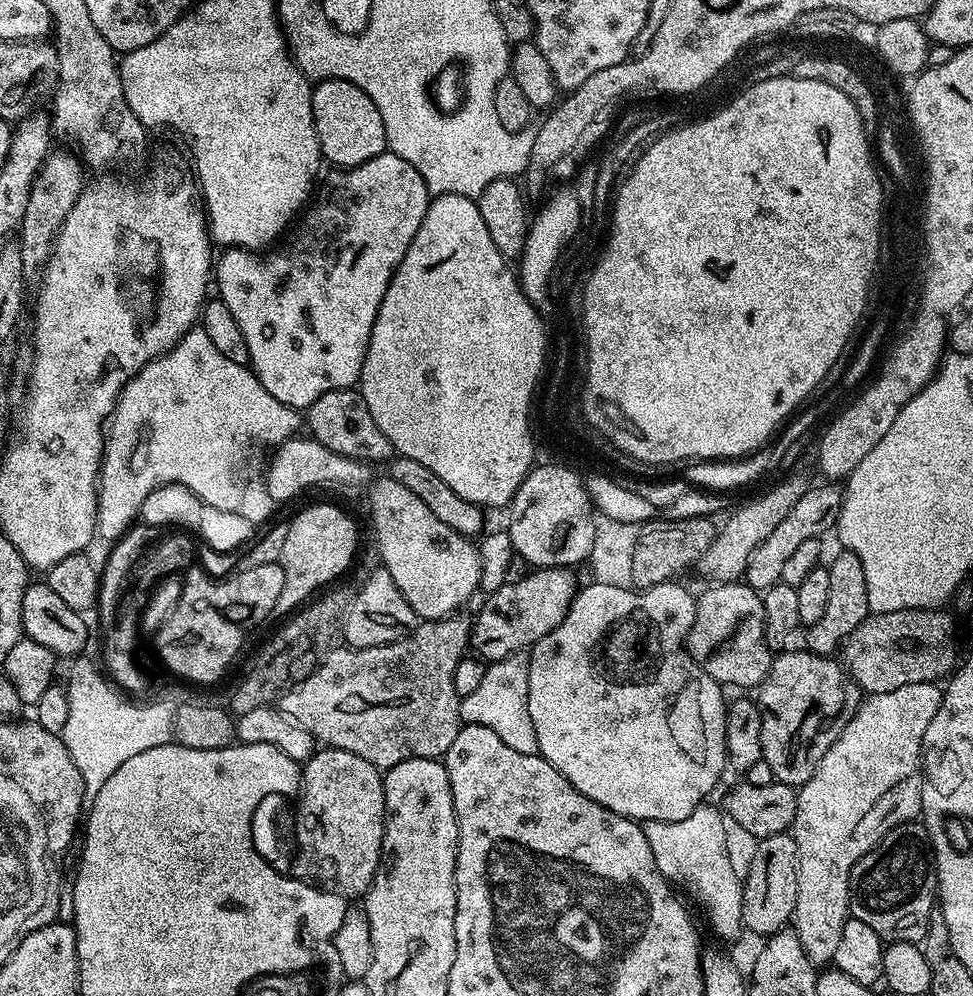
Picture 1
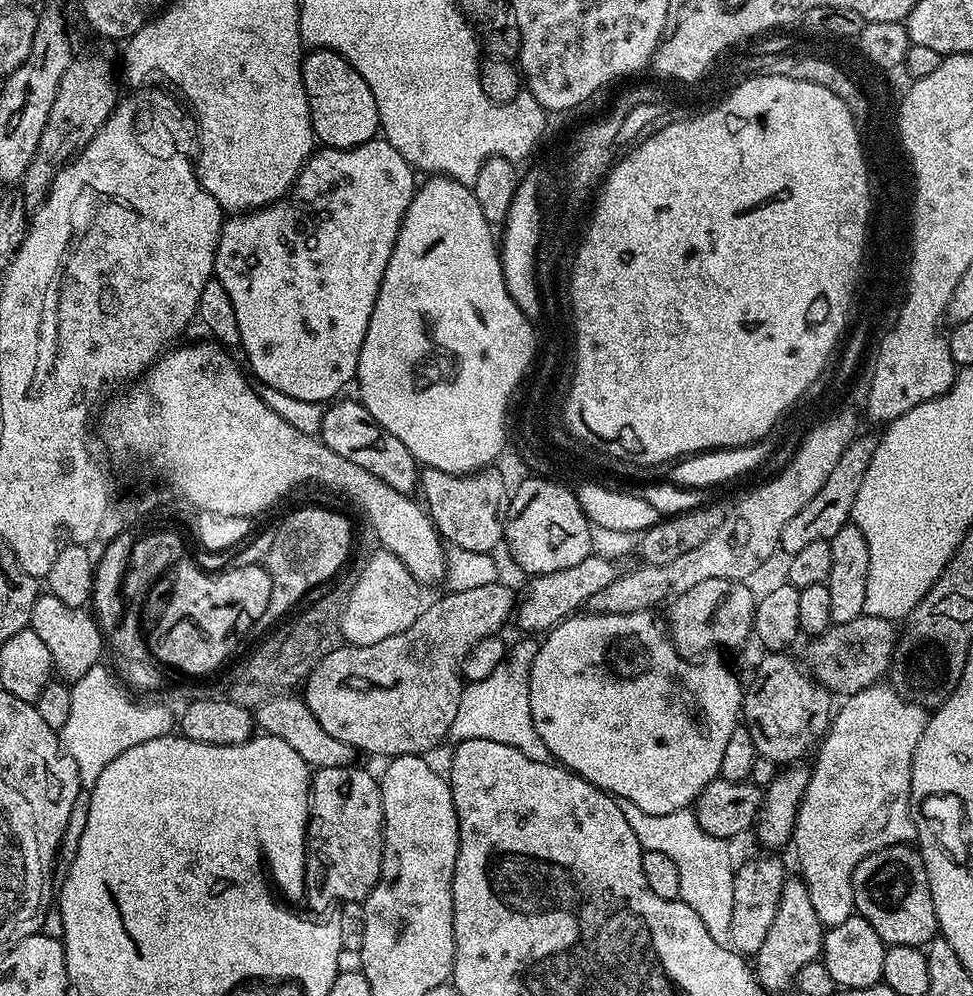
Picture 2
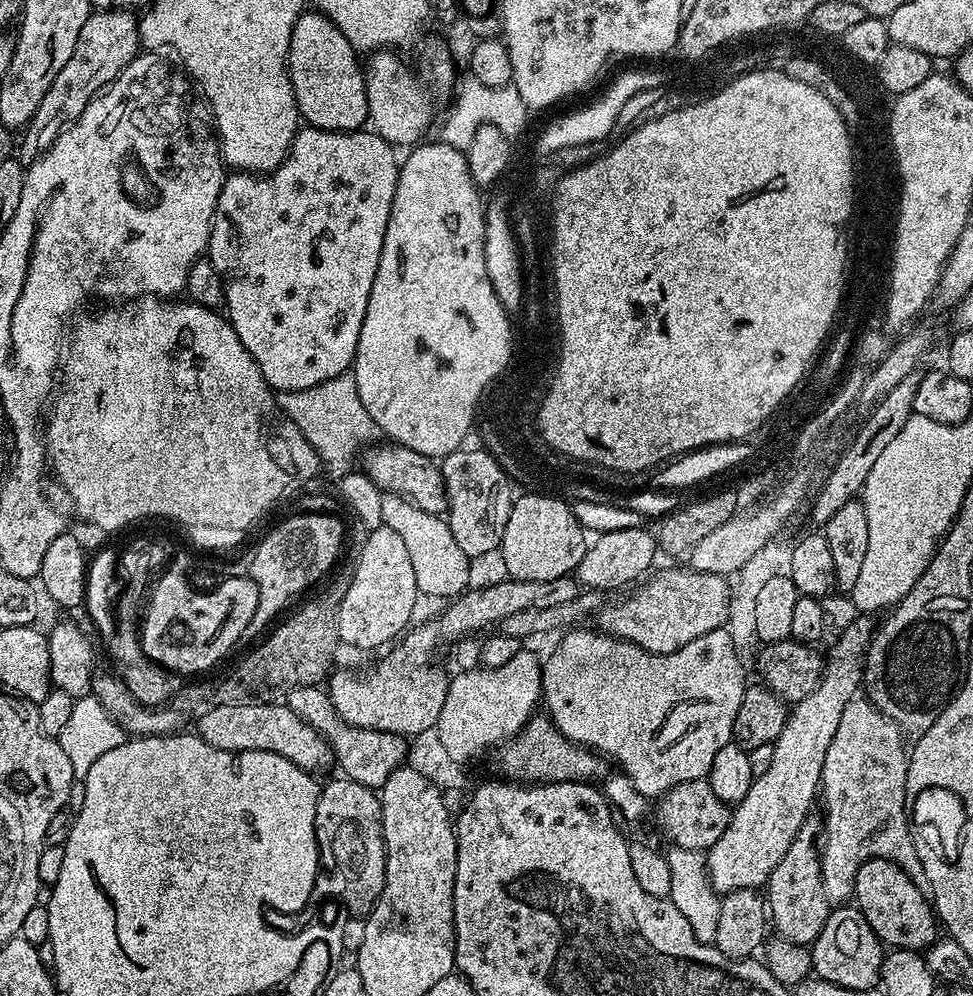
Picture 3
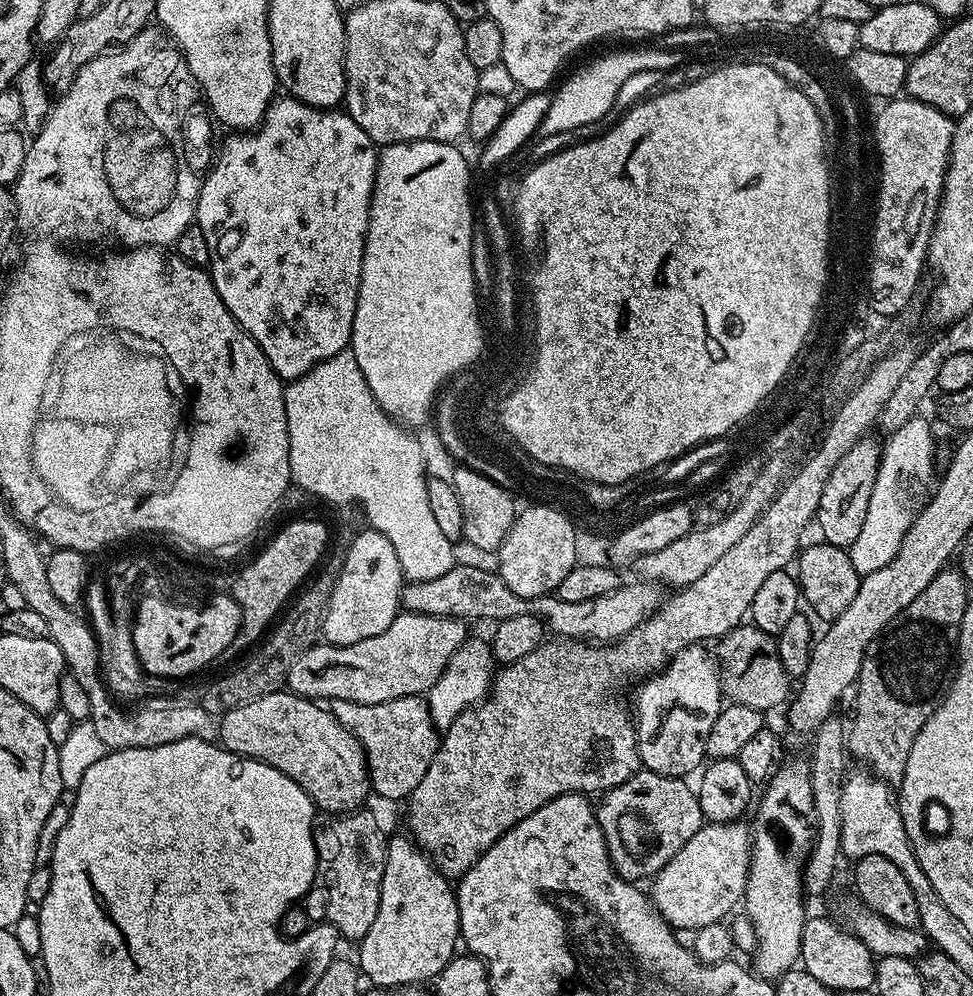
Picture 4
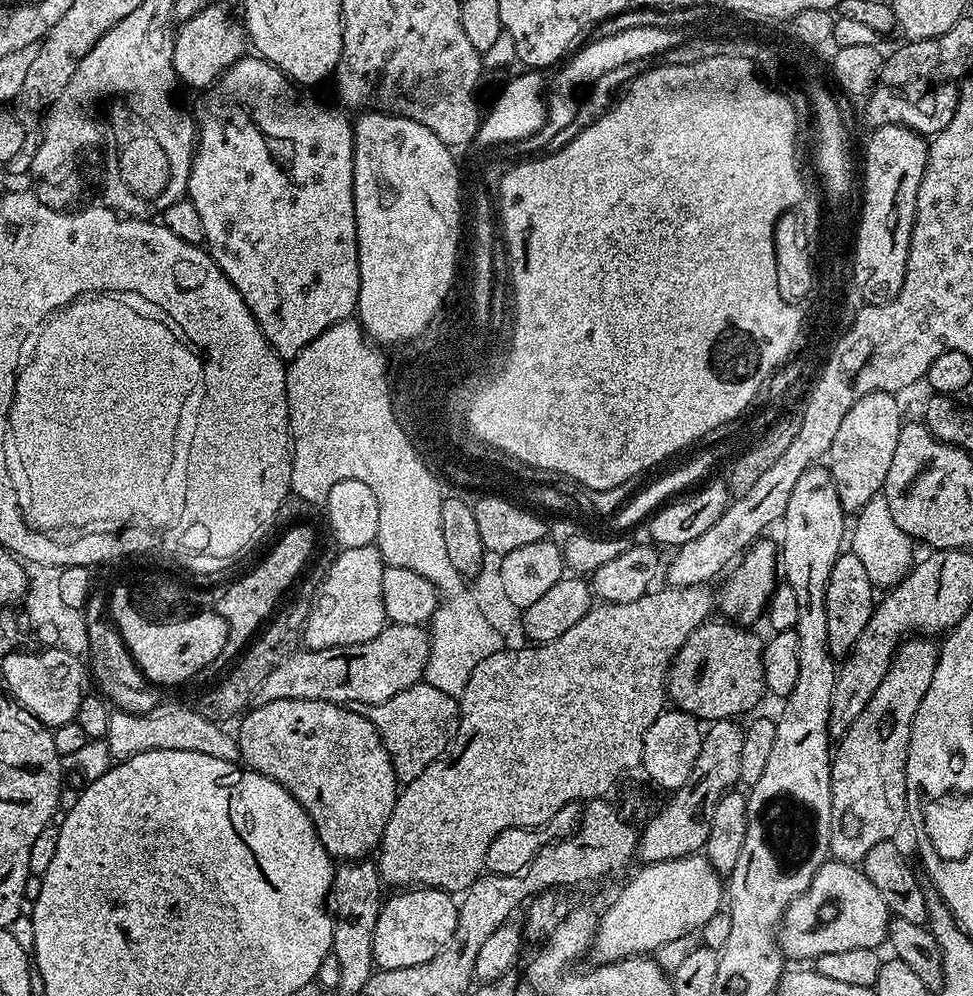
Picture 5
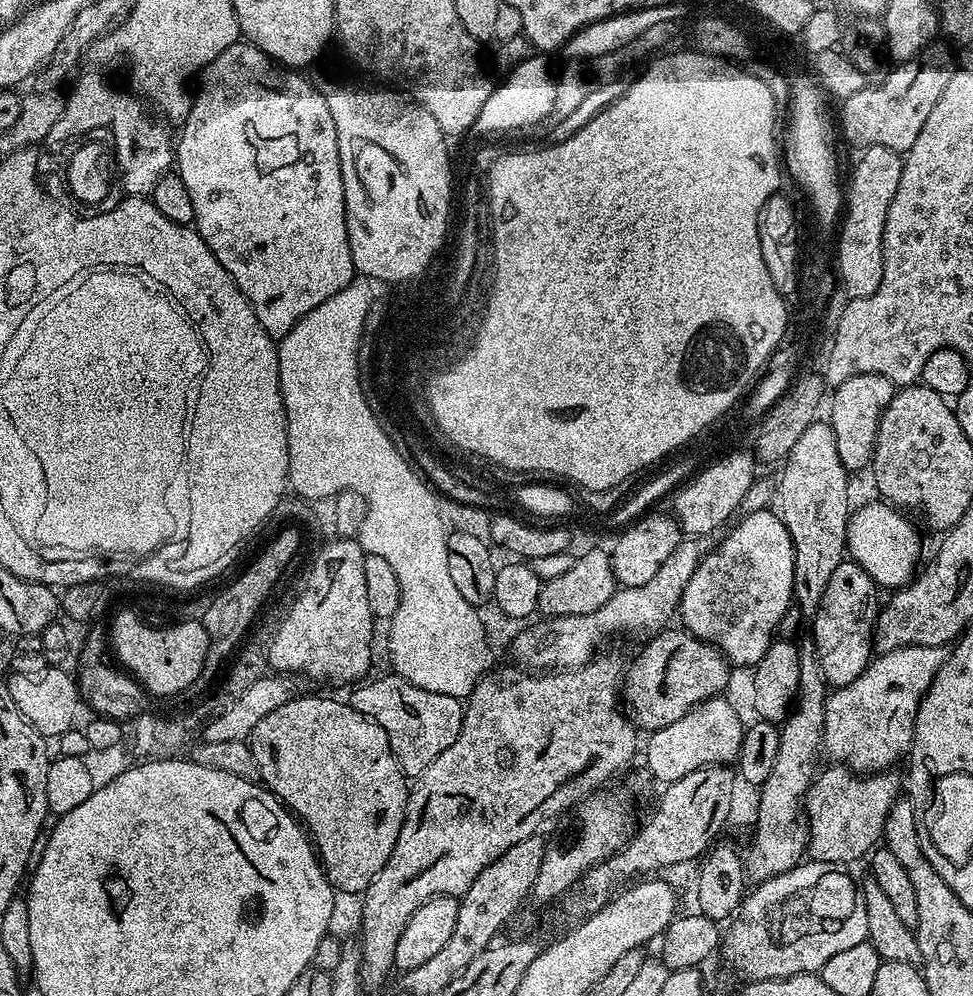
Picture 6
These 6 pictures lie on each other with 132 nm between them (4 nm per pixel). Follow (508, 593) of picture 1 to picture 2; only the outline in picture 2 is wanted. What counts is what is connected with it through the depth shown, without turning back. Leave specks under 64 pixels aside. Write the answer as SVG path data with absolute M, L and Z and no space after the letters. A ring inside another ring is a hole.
M593 554L578 562L578 566L570 566L554 574L531 577L519 597L518 607L514 613L515 623L520 623L520 628L524 632L547 633L587 605L588 599L593 594L598 594L602 586L610 586L610 582L614 582L618 575L618 569L615 567L617 565L613 561Z

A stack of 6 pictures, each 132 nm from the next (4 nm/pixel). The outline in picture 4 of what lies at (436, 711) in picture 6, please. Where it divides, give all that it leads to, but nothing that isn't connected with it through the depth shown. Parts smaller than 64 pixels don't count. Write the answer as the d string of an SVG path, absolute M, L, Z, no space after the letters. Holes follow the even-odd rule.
M407 696L377 704L333 700L330 711L346 730L350 730L350 734L354 734L354 738L358 738L368 760L371 791L384 800L407 801L418 782L426 778L426 770L430 770L430 762L441 741L436 724L430 718L427 699Z

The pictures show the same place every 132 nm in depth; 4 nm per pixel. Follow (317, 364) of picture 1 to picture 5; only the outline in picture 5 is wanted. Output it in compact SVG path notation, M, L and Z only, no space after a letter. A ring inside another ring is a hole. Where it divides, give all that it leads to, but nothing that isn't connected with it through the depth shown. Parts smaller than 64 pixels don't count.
M245 54L239 60L235 60L220 75L220 79L207 89L206 96L208 101L204 104L204 109L198 112L198 135L194 140L194 151L192 153L192 169L190 170L190 178L188 179L188 190L186 193L187 199L194 202L194 207L198 210L198 215L202 217L202 226L206 230L206 248L211 252L212 257L216 259L216 264L226 274L226 278L238 290L238 294L246 302L246 306L254 314L254 318L258 322L258 326L262 330L264 339L270 342L270 346L275 350L281 358L291 358L304 349L310 342L314 342L314 338L318 338L318 334L322 334L330 326L334 326L338 322L349 319L356 312L356 303L360 297L360 263L358 262L358 242L356 241L356 215L354 214L354 194L352 187L354 186L354 138L352 137L352 129L354 127L351 119L347 120L342 113L339 112L339 107L331 108L328 104L323 104L320 100L315 100L312 96L303 96L301 89L297 87L293 81L289 80L284 73L279 72L270 61L265 60L259 54Z

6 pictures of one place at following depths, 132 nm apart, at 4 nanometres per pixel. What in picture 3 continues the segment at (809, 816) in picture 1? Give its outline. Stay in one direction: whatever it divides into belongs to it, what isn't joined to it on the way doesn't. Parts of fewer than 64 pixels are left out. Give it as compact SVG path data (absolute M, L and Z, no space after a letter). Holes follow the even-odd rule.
M853 698L842 710L842 722L834 730L834 742L826 750L826 762L822 762L819 799L824 800L824 820L822 819L822 843L820 846L820 865L822 866L822 886L826 886L826 898L829 905L840 906L853 895L852 887L856 881L856 872L871 860L893 860L922 890L922 894L931 897L930 882L922 870L918 850L912 841L910 812L906 805L906 778L908 777L908 758L905 737L900 728L886 714L882 714L867 698Z

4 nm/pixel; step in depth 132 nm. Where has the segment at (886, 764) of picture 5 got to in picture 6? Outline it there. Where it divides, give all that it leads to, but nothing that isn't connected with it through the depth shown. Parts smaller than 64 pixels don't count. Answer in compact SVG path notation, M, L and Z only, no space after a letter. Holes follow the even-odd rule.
M833 763L824 773L817 775L808 788L802 805L808 823L807 855L813 860L821 860L823 864L839 865L840 860L856 860L860 855L871 853L874 846L881 843L884 835L886 814L890 814L890 806L901 795L902 780L895 776L895 771L885 770L858 778L851 768Z

